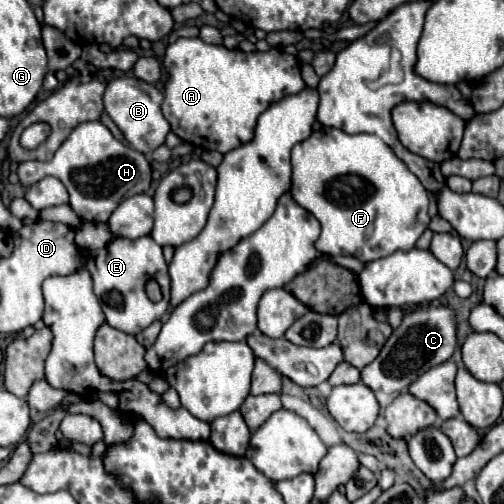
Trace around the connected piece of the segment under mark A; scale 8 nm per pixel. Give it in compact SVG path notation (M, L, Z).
M178 38L168 46L164 56L166 70L166 86L164 86L164 102L162 112L172 126L172 132L180 136L184 142L200 146L204 150L218 150L222 154L250 142L254 138L254 128L258 116L276 100L296 94L304 88L304 80L300 76L300 64L296 56L282 52L280 48L272 48L268 52L242 52L228 50L224 46L206 44L200 38Z

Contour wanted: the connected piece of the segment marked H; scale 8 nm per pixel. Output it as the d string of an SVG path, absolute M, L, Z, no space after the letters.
M102 122L76 126L50 162L22 162L16 174L24 188L34 186L46 176L58 178L68 188L72 210L88 222L106 222L124 198L146 192L152 182L152 168L146 156L116 140Z

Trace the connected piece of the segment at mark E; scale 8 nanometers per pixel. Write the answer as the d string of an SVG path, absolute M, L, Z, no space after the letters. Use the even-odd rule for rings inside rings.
M150 236L136 240L116 238L104 250L90 252L86 256L86 268L94 280L94 294L102 306L106 322L126 334L138 334L148 328L154 320L160 320L170 308L170 278L168 264L162 256L162 246L158 246ZM148 276L154 276L162 286L162 300L150 302L144 292L144 282Z

